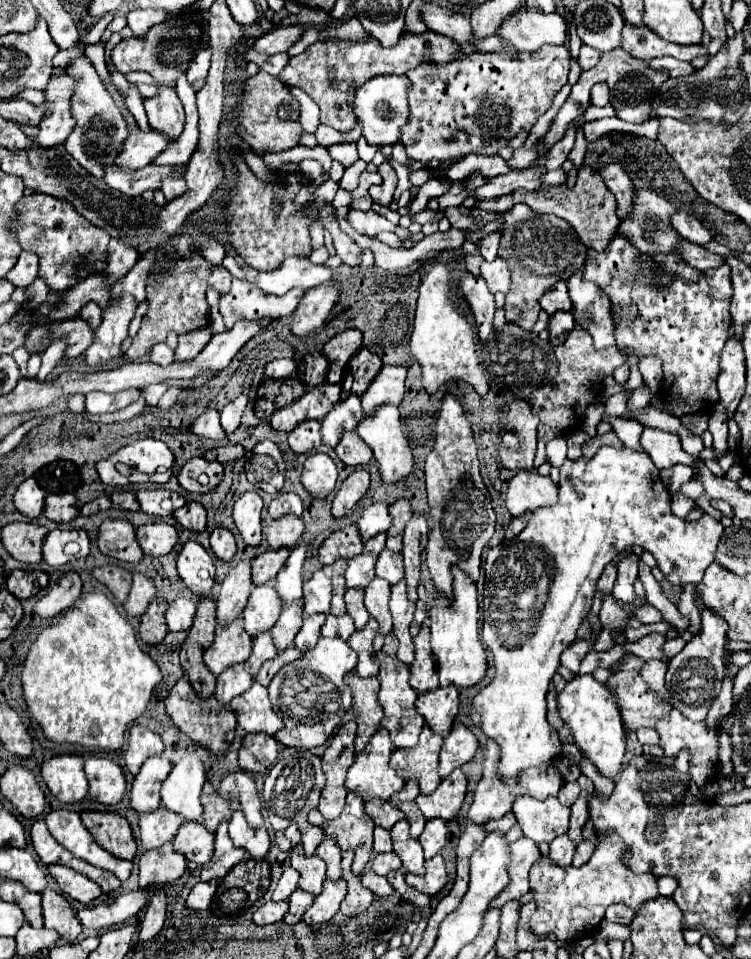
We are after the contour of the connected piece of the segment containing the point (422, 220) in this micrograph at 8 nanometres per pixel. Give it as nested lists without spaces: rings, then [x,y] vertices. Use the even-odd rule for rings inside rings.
[[[425,209],[413,216],[412,221],[416,221],[421,225],[424,225],[430,221],[439,222],[445,215],[443,213],[439,213],[437,211],[431,211],[429,209]]]

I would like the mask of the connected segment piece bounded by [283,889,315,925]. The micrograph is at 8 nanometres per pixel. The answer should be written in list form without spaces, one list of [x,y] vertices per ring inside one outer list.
[[[297,889],[297,891],[291,895],[291,899],[289,899],[289,911],[285,913],[283,921],[289,923],[289,925],[299,923],[301,917],[303,917],[303,913],[311,907],[313,899],[315,899],[315,897],[311,897],[311,893],[305,893],[305,891]]]

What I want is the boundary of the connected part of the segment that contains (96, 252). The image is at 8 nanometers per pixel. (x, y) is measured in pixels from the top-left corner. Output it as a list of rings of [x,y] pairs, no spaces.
[[[31,193],[25,195],[17,207],[15,217],[11,223],[11,231],[17,235],[21,249],[33,251],[39,257],[39,277],[47,283],[49,291],[61,293],[77,285],[79,271],[87,275],[101,273],[105,269],[109,233],[103,229],[95,229],[83,215],[75,213],[67,201],[59,201],[45,193]]]

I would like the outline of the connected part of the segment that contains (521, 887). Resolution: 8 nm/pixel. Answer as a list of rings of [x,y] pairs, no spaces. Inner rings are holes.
[[[521,837],[519,841],[511,843],[509,865],[507,865],[511,883],[503,889],[503,893],[499,893],[499,897],[495,897],[495,901],[491,901],[491,907],[501,907],[507,901],[521,899],[529,891],[529,869],[539,859],[541,859],[541,853],[531,839]]]

